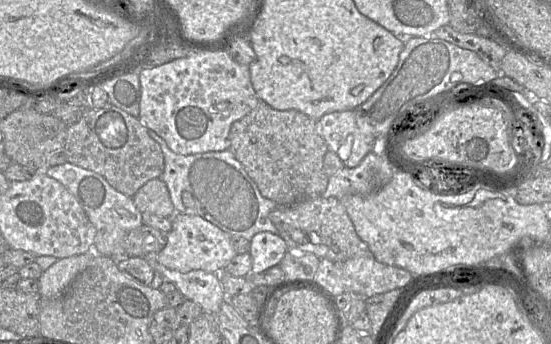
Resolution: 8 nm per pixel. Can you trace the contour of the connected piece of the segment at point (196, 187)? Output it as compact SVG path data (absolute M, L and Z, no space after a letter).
M148 129L148 134L163 152L164 172L159 179L166 183L175 210L187 210L182 201L182 192L189 191L195 199L198 215L229 235L241 236L248 241L263 231L278 235L278 230L269 218L270 212L278 204L261 195L254 180L230 150L180 155L173 152L155 131Z

